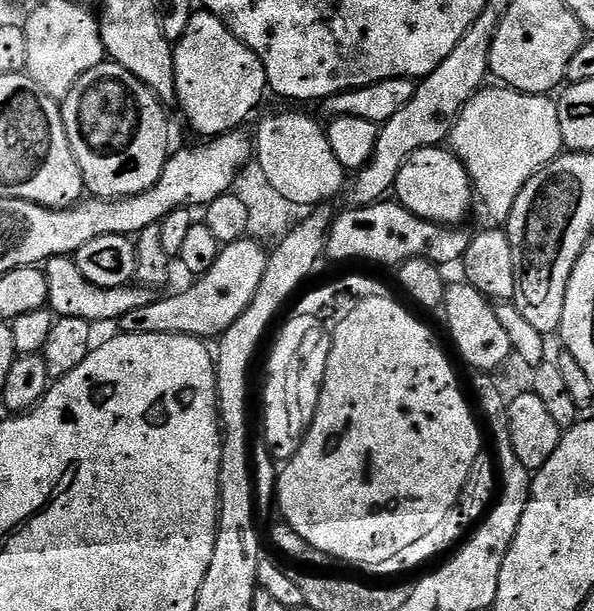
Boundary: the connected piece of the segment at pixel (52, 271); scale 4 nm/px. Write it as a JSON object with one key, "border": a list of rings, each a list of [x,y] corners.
{"border":[[[52,256],[45,261],[43,271],[47,278],[47,294],[49,295],[48,309],[54,317],[83,318],[90,326],[119,322],[123,314],[131,314],[131,310],[139,310],[155,299],[152,288],[144,287],[136,282],[104,288],[95,286],[95,282],[87,282],[83,274],[77,269],[76,259],[68,256]]]}

